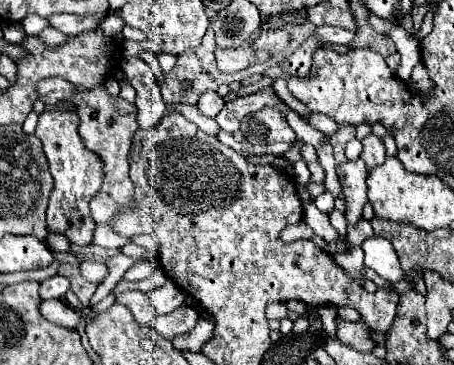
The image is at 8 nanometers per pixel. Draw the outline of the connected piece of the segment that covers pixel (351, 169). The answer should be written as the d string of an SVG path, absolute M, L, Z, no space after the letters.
M362 159L358 161L347 161L336 167L344 195L346 195L346 203L348 203L348 211L346 211L346 221L350 225L358 223L358 219L362 217L362 207L368 201L366 197L366 165Z

